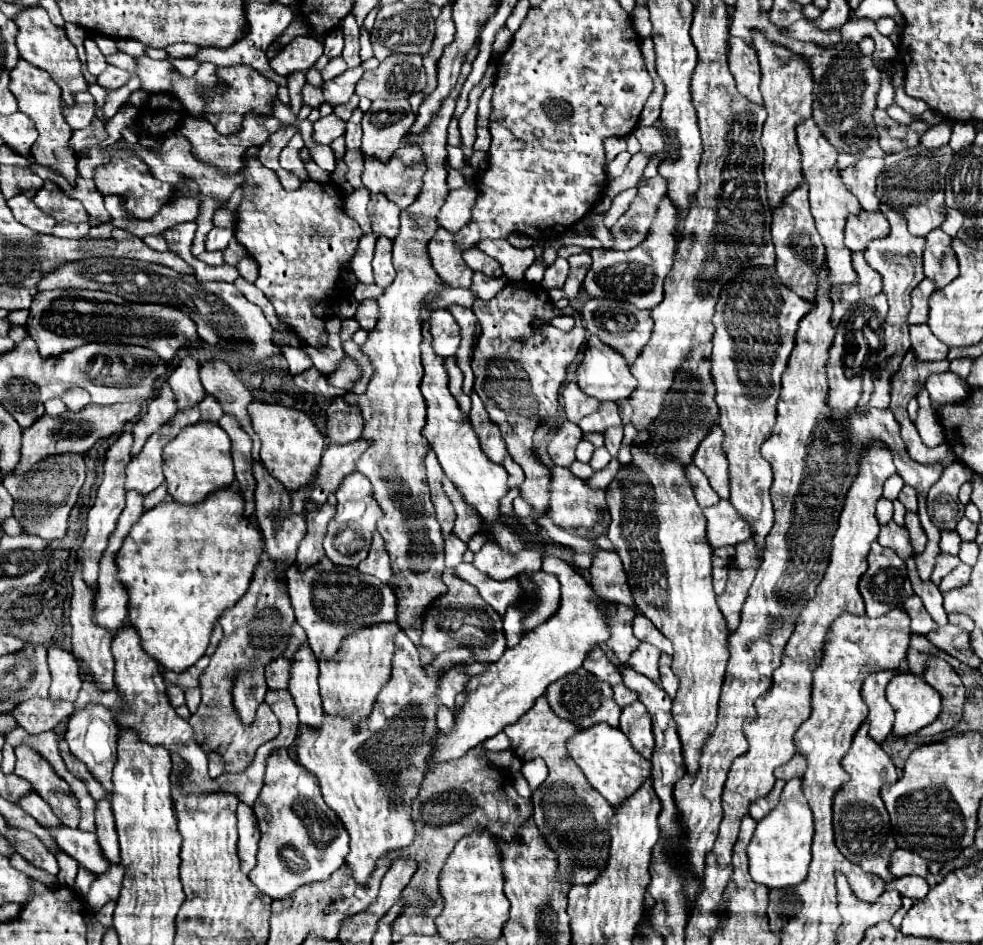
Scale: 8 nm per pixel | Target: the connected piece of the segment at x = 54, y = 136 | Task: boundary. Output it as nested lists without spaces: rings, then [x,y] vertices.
[[[19,58],[17,66],[11,70],[11,92],[19,102],[19,110],[23,114],[27,114],[37,130],[39,130],[39,138],[31,148],[31,156],[37,160],[37,164],[41,166],[49,166],[57,172],[61,172],[71,184],[75,184],[77,178],[77,156],[75,152],[69,148],[69,138],[71,138],[71,126],[65,122],[63,116],[63,100],[59,96],[59,88],[53,82],[53,78],[49,76],[49,72],[25,62],[23,58]]]

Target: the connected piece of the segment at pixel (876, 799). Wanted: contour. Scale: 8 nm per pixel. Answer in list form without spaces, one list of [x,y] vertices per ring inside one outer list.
[[[863,722],[853,736],[851,750],[841,762],[843,770],[849,774],[849,782],[841,786],[837,796],[833,796],[833,826],[837,848],[853,862],[863,864],[865,872],[873,872],[883,880],[893,880],[889,876],[889,856],[897,848],[893,840],[893,830],[889,822],[889,812],[879,796],[879,790],[887,782],[897,780],[897,770],[885,750],[869,736],[869,722]]]

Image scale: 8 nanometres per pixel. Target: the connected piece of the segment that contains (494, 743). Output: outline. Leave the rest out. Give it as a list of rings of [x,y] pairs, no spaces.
[[[499,732],[499,734],[491,736],[491,738],[487,738],[487,740],[483,742],[483,746],[485,746],[487,750],[495,750],[495,752],[507,750],[507,748],[509,748],[509,738],[507,738],[503,732]]]

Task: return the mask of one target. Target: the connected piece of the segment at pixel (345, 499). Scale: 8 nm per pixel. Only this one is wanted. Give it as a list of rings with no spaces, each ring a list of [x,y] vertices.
[[[361,472],[349,474],[343,480],[341,488],[335,492],[335,496],[337,496],[337,514],[329,522],[329,530],[327,530],[327,536],[323,542],[325,554],[333,564],[339,564],[345,568],[357,568],[357,564],[363,558],[367,558],[367,552],[369,552],[369,546],[373,540],[373,532],[377,530],[377,520],[383,516],[383,510],[379,508],[379,504],[373,498],[371,482]]]

